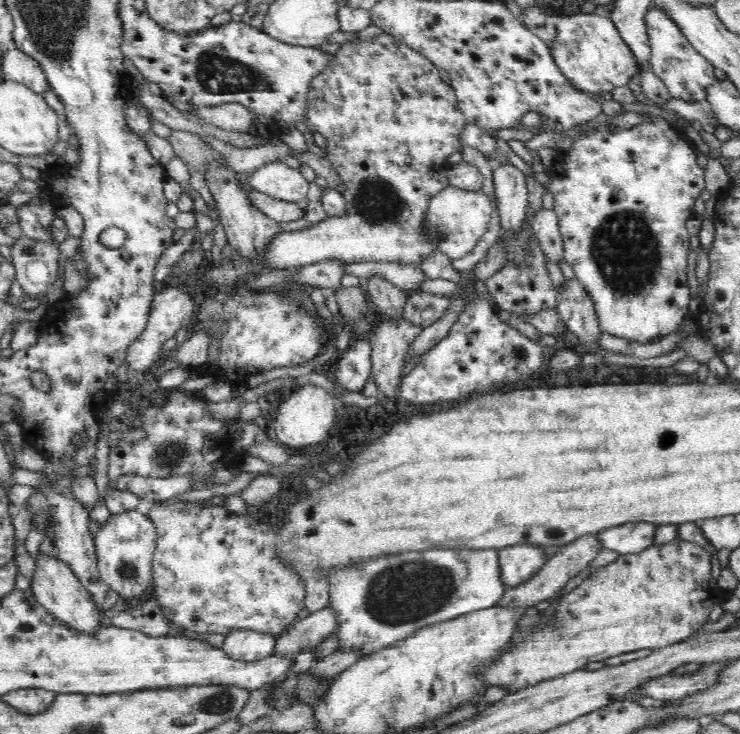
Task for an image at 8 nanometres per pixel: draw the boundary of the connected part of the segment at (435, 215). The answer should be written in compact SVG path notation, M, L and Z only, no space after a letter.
M444 186L428 200L420 220L420 236L432 243L432 248L442 251L451 259L470 254L490 224L492 202L482 190L464 190L457 186Z

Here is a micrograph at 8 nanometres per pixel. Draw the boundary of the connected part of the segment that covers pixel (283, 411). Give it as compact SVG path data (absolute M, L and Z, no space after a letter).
M300 386L291 390L290 397L286 401L278 401L277 415L273 417L274 430L272 435L289 450L299 450L302 447L325 442L331 435L331 428L336 424L339 401L324 390L324 386Z

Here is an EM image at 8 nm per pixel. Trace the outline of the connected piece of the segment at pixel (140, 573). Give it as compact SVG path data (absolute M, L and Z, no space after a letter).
M135 511L110 515L94 535L97 567L102 580L117 593L120 600L136 598L146 592L152 580L152 561L157 547L156 531L148 515Z

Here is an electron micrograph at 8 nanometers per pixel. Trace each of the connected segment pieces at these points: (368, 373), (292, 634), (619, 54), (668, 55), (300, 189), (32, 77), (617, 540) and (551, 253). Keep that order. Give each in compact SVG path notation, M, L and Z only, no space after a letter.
M367 339L356 341L339 356L337 379L349 392L362 392L372 376L372 343Z
M322 608L297 621L290 630L275 639L272 657L295 660L302 648L314 648L322 638L334 632L332 609Z
M596 11L579 13L554 20L557 36L551 48L560 70L587 93L611 91L616 86L627 85L629 80L642 72L642 62L628 47L619 27L608 14Z
M649 9L645 23L649 45L647 68L664 81L671 98L690 103L706 99L705 89L717 80L715 66L689 44L680 28L660 9Z
M280 161L263 164L251 172L245 181L245 184L272 198L297 203L304 203L308 183L300 169L288 167Z
M15 46L3 58L3 79L22 83L37 93L52 92L43 66Z
M643 522L608 527L596 534L596 542L599 548L614 550L620 555L638 553L653 544L655 527Z
M542 209L535 216L531 229L537 232L546 262L550 264L564 264L565 248L563 238L559 229L559 221L553 209Z

